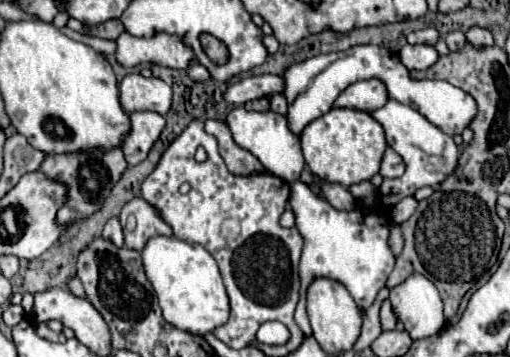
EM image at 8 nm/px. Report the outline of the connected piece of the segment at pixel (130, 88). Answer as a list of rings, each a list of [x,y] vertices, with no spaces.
[[[127,74],[121,84],[121,106],[127,114],[139,110],[153,110],[167,114],[171,108],[171,88],[161,78],[145,78],[141,74]]]

